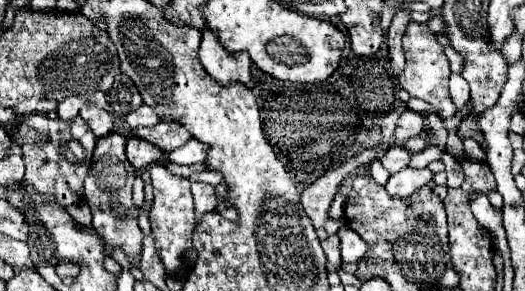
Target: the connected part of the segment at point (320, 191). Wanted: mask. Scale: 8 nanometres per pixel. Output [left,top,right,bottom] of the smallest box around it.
[302,152,372,228]

